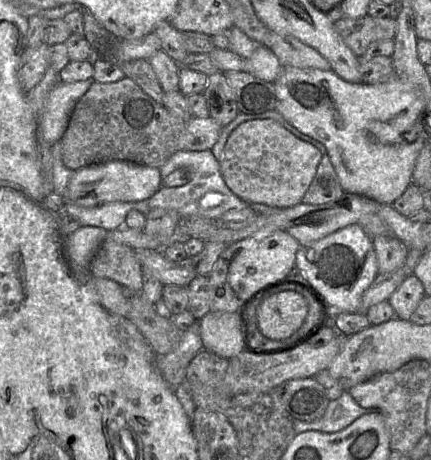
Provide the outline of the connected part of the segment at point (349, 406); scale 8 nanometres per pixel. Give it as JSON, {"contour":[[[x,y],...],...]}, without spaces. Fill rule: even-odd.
{"contour":[[[348,391],[336,400],[329,402],[324,415],[313,422],[294,421],[295,434],[301,434],[306,431],[319,431],[323,433],[339,432],[356,419],[365,414],[378,413],[376,408],[363,408],[359,406]]]}

